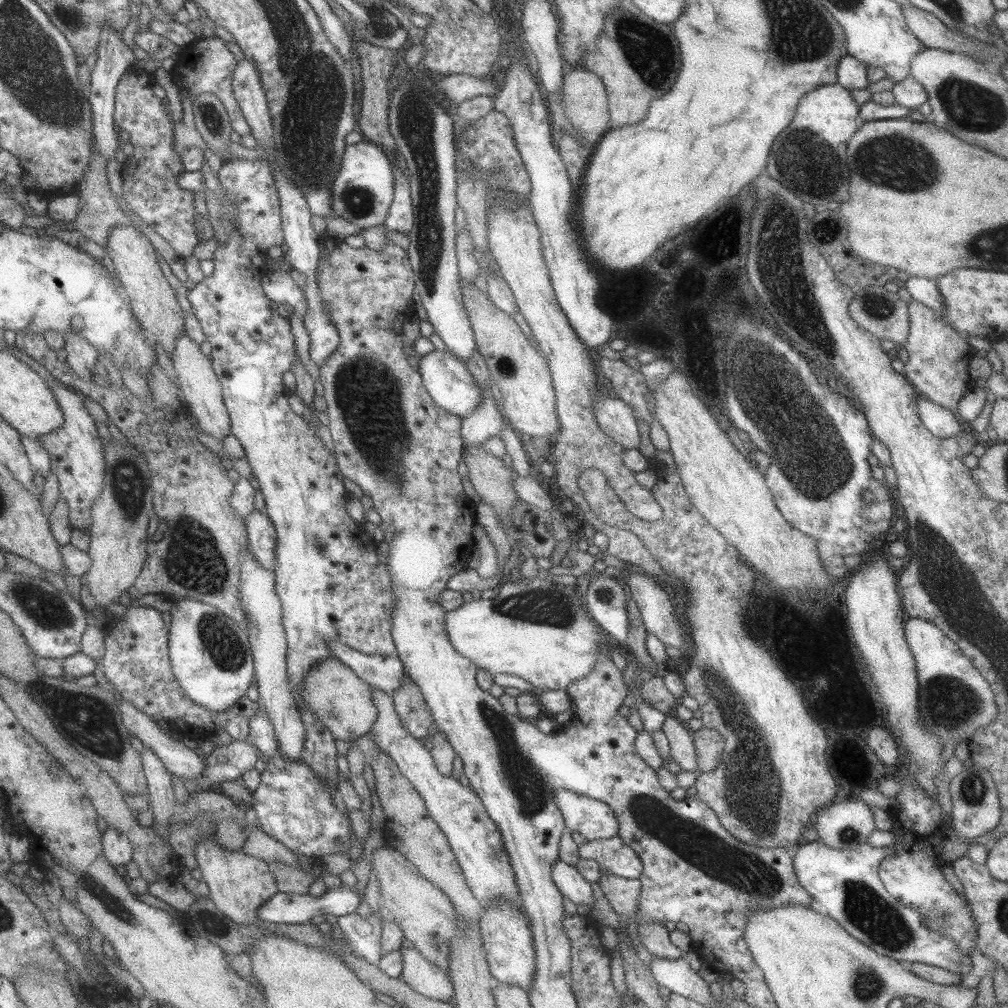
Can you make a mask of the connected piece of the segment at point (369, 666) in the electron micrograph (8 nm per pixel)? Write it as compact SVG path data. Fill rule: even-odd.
M337 640L328 643L334 657L349 666L360 680L369 687L378 688L393 697L396 690L410 680L405 672L404 663L398 654L366 654Z

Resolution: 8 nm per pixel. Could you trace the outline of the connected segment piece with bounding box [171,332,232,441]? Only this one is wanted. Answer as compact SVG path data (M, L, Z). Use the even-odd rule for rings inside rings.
M182 332L171 354L171 362L178 377L182 399L191 414L198 419L199 427L210 436L223 441L231 433L231 418L225 407L221 382L214 372L210 356L206 356L200 348L201 346L194 342L187 332Z

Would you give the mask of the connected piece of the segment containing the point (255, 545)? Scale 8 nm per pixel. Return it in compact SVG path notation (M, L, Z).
M255 509L247 516L246 528L251 552L264 568L274 571L278 563L276 560L277 532L270 517L264 510Z

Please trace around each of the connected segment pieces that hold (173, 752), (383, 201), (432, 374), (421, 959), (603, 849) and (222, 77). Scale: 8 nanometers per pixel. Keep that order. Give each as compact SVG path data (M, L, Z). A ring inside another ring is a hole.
M117 698L117 700L118 711L120 711L120 715L122 715L124 727L128 729L131 736L136 736L136 738L144 744L144 747L150 749L150 751L158 757L168 772L176 774L181 778L199 779L202 776L206 760L202 760L202 758L196 754L195 750L187 748L182 740L174 740L170 732L164 732L164 730L158 726L157 722L154 722L150 716L146 716L144 712L140 712L134 704L127 702L124 698Z
M362 140L346 145L340 168L331 184L330 207L334 215L362 229L384 225L395 193L391 162L389 153L376 143Z
M434 350L434 352L423 356L419 360L419 373L428 394L435 400L435 403L460 418L472 413L484 400L483 391L476 384L475 378L469 371L467 364L457 358L448 356L446 352Z
M401 947L403 970L401 978L422 996L449 1001L455 989L448 973L427 960L417 948Z
M618 836L587 840L579 845L579 856L596 860L604 870L622 878L640 878L643 864L636 852Z
M215 34L214 36L207 36L205 40L195 41L186 46L171 73L173 73L173 81L179 87L181 98L182 92L184 92L193 103L205 92L216 95L228 111L232 130L243 135L251 132L251 128L244 118L233 91L233 74L236 65L237 61L228 49L226 41Z

